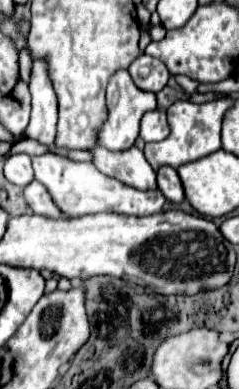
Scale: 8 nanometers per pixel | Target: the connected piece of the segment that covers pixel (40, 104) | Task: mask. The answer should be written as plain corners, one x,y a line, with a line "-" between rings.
33,61
31,71
31,83
29,83
31,95
33,95
33,111
31,121
27,125
27,133
23,137
35,139
55,155
67,157
69,161
91,162
89,151
71,151
71,149
59,149
55,145
55,133
57,133
57,97
51,87
47,65
43,61

